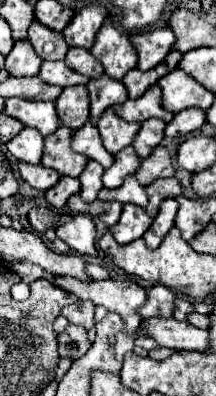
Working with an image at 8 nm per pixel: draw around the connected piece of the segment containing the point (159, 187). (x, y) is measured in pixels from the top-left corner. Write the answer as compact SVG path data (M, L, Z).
M167 177L167 179L153 181L145 191L147 191L147 197L149 197L149 205L145 207L145 213L149 213L149 217L155 217L163 199L181 195L181 185L175 177Z

